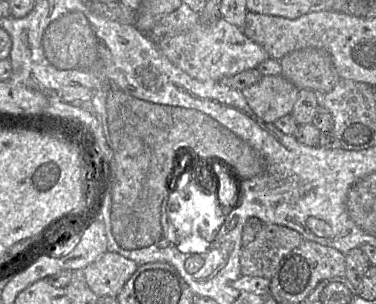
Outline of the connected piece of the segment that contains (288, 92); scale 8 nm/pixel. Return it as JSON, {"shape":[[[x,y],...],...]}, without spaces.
{"shape":[[[281,75],[262,76],[261,79],[250,87],[243,89],[249,107],[264,122],[273,123],[278,118],[292,112],[297,100],[299,89]]]}

